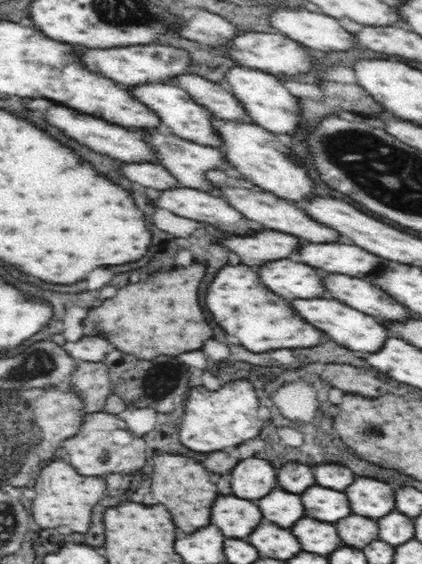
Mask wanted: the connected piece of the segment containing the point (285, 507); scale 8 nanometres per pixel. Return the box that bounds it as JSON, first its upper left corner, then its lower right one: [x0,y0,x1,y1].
[255,490,305,528]

